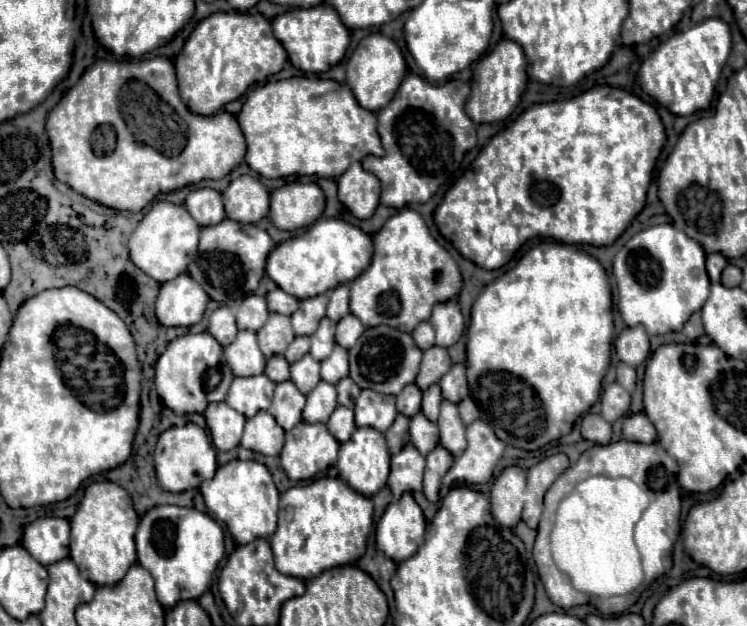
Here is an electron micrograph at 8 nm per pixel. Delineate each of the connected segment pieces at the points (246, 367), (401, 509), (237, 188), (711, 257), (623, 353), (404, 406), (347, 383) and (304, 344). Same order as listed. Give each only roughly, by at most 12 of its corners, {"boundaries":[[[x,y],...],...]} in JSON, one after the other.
{"boundaries":[[[240,330],[224,348],[234,376],[264,372],[256,332]],[[412,494],[392,502],[376,524],[376,544],[410,558],[426,519]],[[252,176],[224,190],[226,216],[256,224],[268,214],[270,192]],[[722,254],[706,256],[712,284],[720,282],[720,274],[728,260]],[[644,326],[624,328],[616,354],[628,366],[640,366],[650,354]],[[408,384],[396,396],[396,410],[404,416],[420,412],[422,392]],[[352,378],[336,384],[338,404],[354,408],[360,388]],[[298,336],[286,348],[284,358],[292,364],[308,354],[308,336]]]}

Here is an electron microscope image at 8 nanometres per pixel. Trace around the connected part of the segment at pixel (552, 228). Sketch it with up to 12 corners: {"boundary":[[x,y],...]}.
{"boundary":[[596,86],[492,136],[434,212],[494,270],[534,236],[610,246],[656,110]]}

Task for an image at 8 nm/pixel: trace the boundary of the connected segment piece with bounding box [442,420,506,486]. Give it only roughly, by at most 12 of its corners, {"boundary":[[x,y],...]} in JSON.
{"boundary":[[484,420],[466,428],[468,448],[444,486],[486,484],[506,444]]}

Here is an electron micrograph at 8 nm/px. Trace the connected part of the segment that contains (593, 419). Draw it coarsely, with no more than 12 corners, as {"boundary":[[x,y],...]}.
{"boundary":[[600,414],[582,418],[582,436],[596,444],[608,444],[612,424]]}

